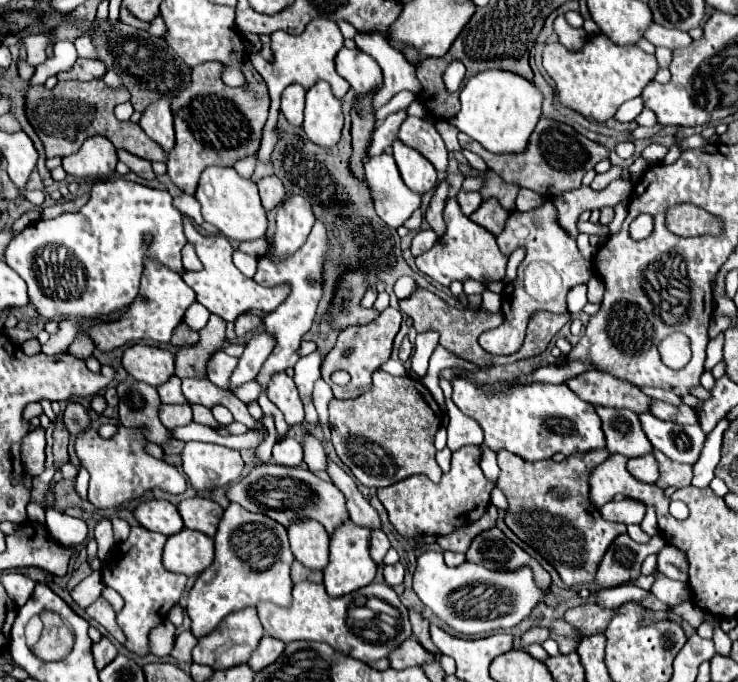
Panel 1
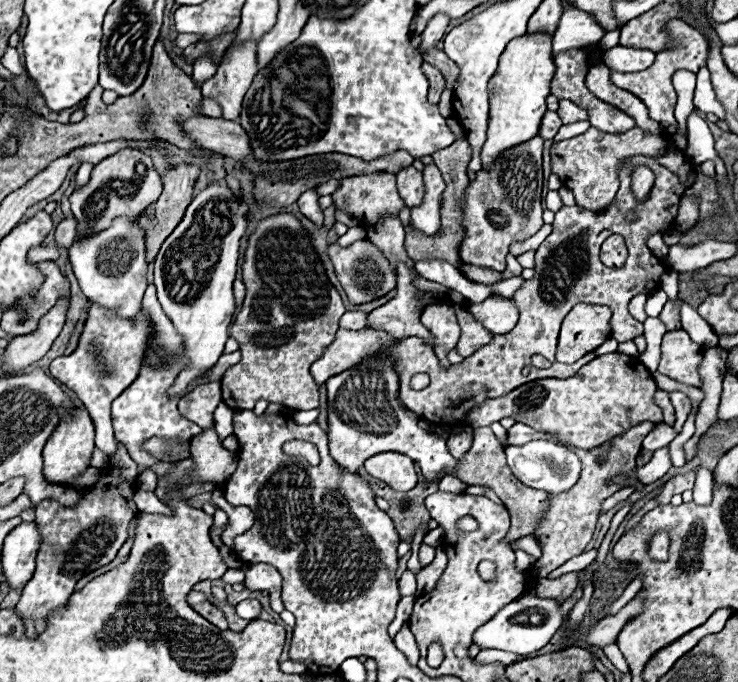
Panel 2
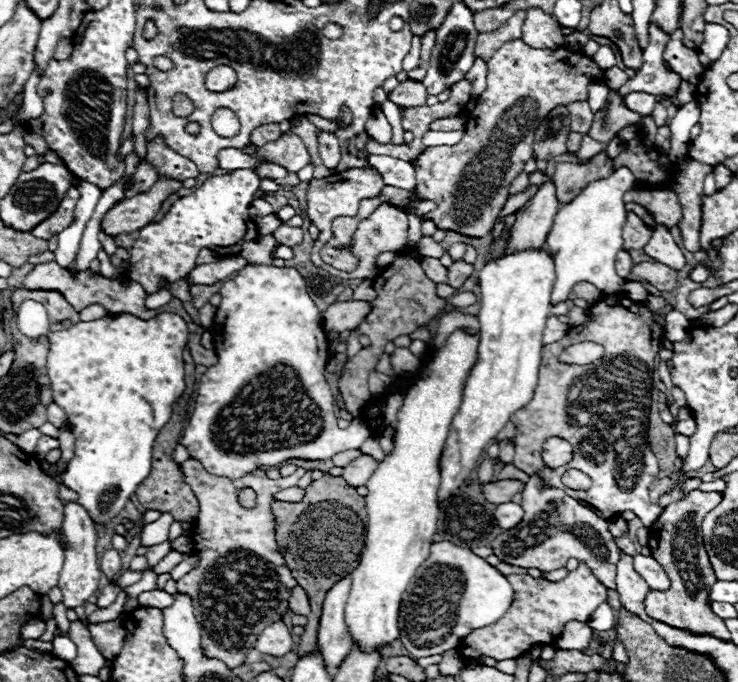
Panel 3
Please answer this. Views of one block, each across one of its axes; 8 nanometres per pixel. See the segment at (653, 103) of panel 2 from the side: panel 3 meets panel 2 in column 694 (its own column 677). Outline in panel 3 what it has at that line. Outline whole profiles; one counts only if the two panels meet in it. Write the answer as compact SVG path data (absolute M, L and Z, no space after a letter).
M678 28L666 48L666 62L672 66L673 71L680 74L689 83L696 85L700 82L704 68L698 62L696 50L682 44L682 30Z

